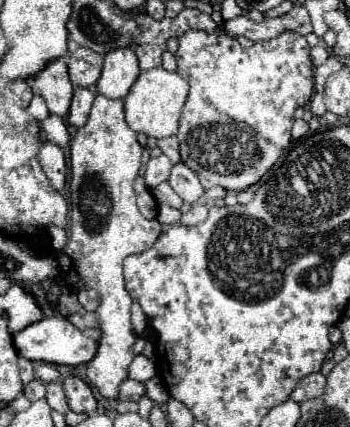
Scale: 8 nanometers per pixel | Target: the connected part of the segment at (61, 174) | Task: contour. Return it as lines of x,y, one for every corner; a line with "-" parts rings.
44,142
38,152
38,162
40,162
44,174
48,176
50,184
56,190
60,190
66,182
66,172
68,172
64,150
52,142

